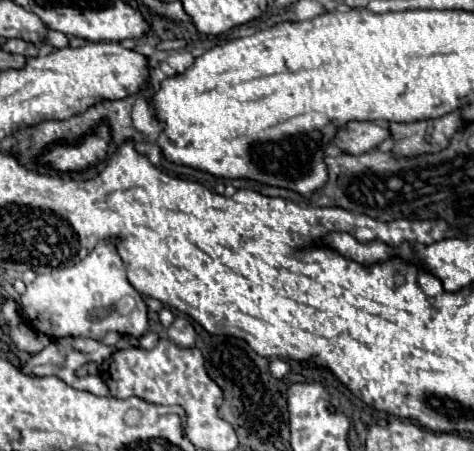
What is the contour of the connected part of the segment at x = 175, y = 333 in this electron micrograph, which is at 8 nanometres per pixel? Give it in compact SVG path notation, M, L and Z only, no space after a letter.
M176 316L172 326L168 328L168 338L178 346L186 346L186 348L194 346L194 336L196 332L192 324L188 322L188 318L182 318L182 316Z

